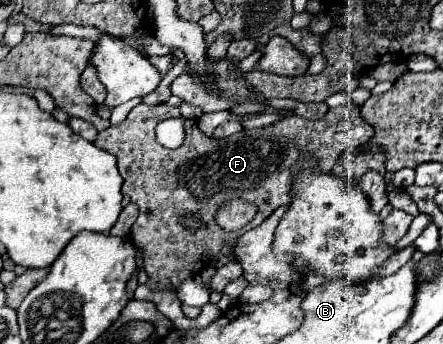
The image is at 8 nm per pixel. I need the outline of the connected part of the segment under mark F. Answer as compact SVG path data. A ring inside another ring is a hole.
M140 103L128 113L128 117L120 125L112 125L110 129L100 131L98 139L96 139L98 147L114 153L114 157L118 159L118 171L124 179L122 193L128 195L130 201L140 207L140 215L138 215L136 223L132 225L130 239L132 239L134 247L144 253L144 271L148 273L148 287L154 291L164 291L164 289L176 291L184 279L198 275L206 267L206 263L210 265L226 243L234 245L238 241L238 237L246 233L244 227L254 229L274 209L278 209L280 205L288 205L290 199L294 199L294 175L300 171L300 165L298 165L300 153L302 153L302 159L306 159L306 157L314 159L312 173L316 175L322 171L330 171L338 163L338 157L342 155L342 151L346 151L348 147L364 145L374 135L374 129L360 117L360 107L346 103L342 107L328 109L328 113L322 119L308 121L300 115L290 115L290 117L284 117L268 127L240 131L226 139L214 139L214 137L208 139L198 129L198 121L184 119L184 133L186 133L184 143L178 149L166 149L154 139L154 127L158 121L164 121L170 117L180 117L180 109L170 107L168 103L154 105L154 107ZM236 197L256 203L258 213L240 231L228 233L220 225L216 225L214 213L220 203L224 203L228 199L236 199ZM186 215L198 215L198 219L202 219L202 227L198 231L190 231L188 227L182 227L180 219Z

